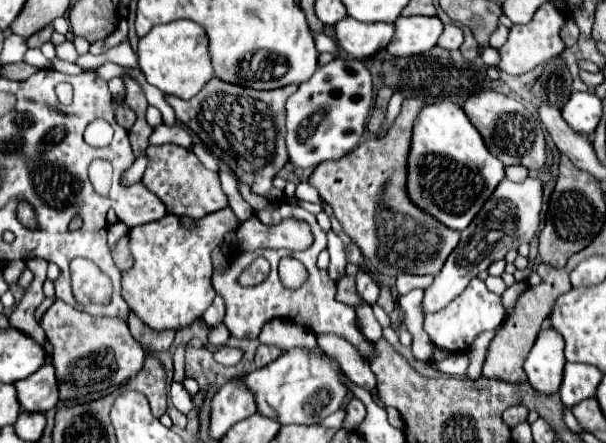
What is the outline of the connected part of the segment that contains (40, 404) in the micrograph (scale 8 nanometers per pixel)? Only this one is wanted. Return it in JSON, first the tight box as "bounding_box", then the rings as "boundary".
{"bounding_box":[16,364,58,412],"boundary":[[[44,364],[32,376],[16,382],[18,402],[28,412],[48,412],[58,404],[58,380],[54,366]]]}

